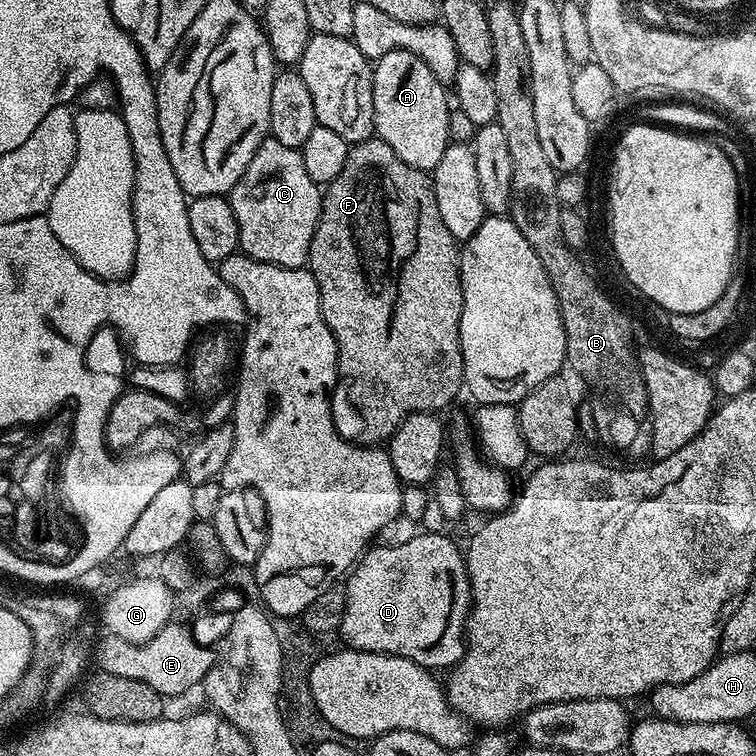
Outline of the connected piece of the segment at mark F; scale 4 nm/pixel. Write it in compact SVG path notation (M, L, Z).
M379 138L363 140L349 147L346 154L346 166L342 174L334 178L323 189L320 202L320 217L314 230L314 238L308 251L308 271L314 274L318 282L320 309L326 326L334 334L336 343L336 386L331 389L332 421L338 434L344 440L361 446L376 446L387 442L397 426L410 414L415 412L439 413L456 395L464 383L464 359L460 345L460 323L462 322L462 282L460 281L460 253L458 241L446 230L442 214L438 214L438 198L434 194L431 175L420 168L410 166L386 146Z

